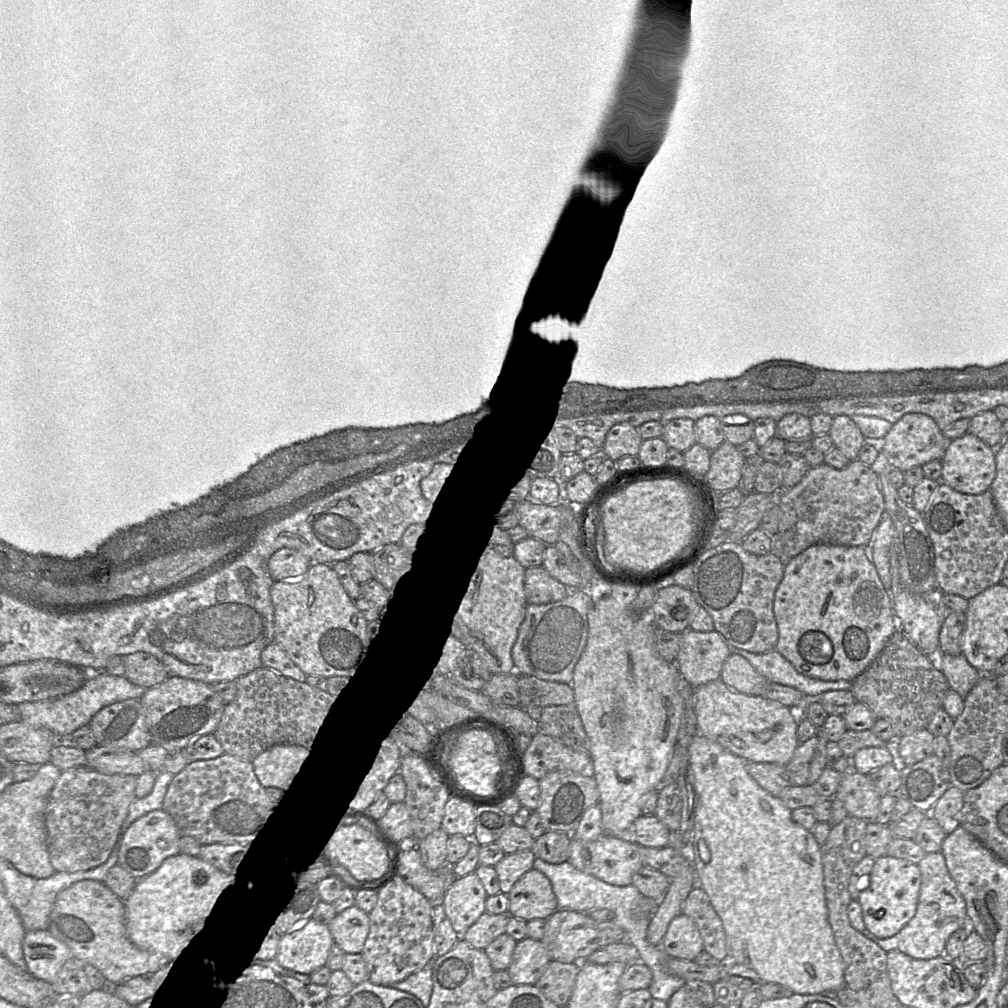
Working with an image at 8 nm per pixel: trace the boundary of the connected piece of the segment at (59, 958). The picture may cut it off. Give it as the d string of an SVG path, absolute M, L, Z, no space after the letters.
M47 929L25 933L23 954L27 971L49 983L56 979L63 965L73 958L70 948Z

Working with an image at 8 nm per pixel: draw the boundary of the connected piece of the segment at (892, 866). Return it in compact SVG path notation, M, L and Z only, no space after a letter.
M885 855L875 860L869 876L869 886L860 892L858 898L864 924L878 938L892 937L916 914L921 886L920 869L911 861Z

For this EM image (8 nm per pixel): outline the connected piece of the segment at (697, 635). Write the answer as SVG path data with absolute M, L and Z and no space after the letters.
M691 629L681 635L675 663L680 674L694 688L721 676L726 659L731 655L729 644L716 630L697 632Z

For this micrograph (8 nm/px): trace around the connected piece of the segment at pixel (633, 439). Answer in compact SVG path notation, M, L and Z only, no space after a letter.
M616 425L608 431L600 454L614 462L623 457L637 456L642 441L634 427Z

